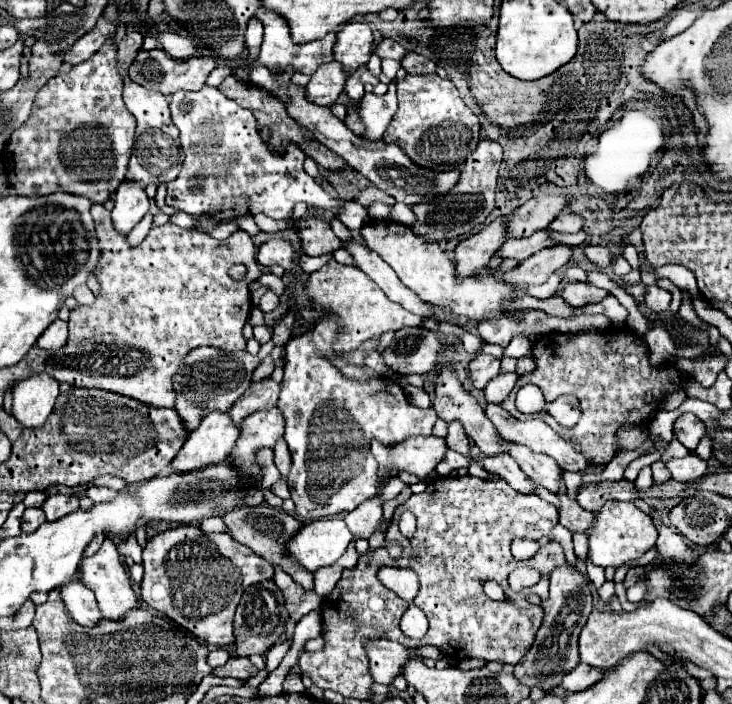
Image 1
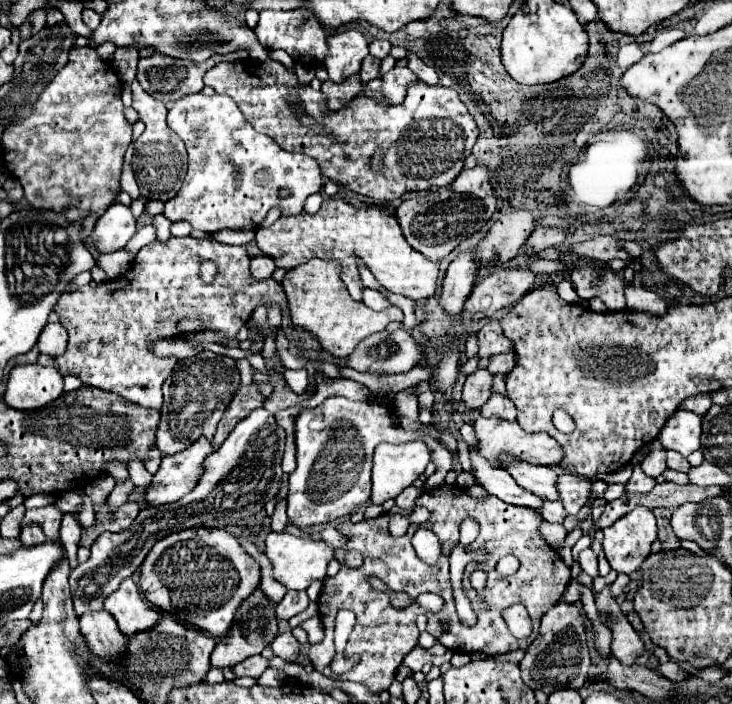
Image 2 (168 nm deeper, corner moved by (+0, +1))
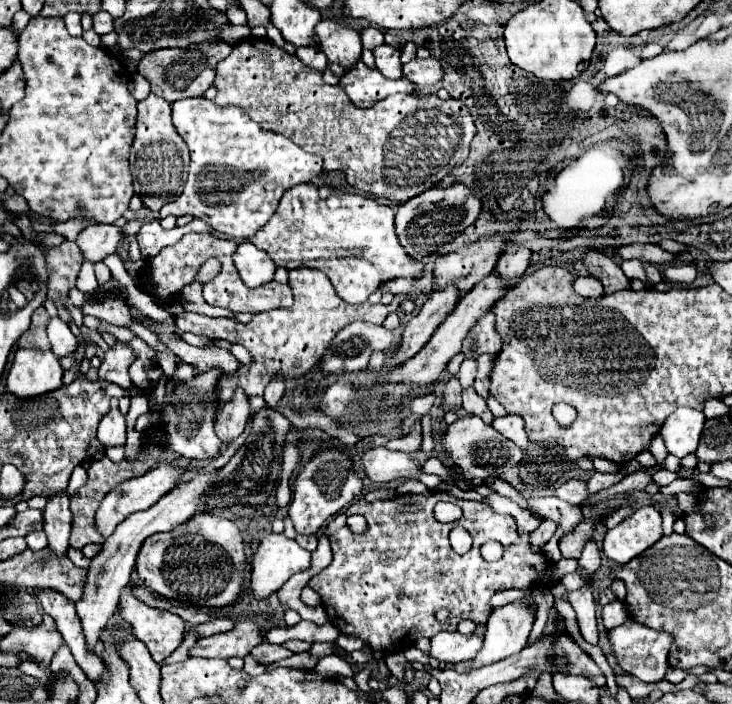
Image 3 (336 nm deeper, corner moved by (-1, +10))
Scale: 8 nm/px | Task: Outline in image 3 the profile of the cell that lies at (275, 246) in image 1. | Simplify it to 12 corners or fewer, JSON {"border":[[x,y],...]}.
{"border":[[251,242],[237,246],[233,264],[249,288],[273,280],[277,266]]}

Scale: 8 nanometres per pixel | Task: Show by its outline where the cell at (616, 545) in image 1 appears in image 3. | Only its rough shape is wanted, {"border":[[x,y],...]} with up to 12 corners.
{"border":[[641,506],[607,530],[603,552],[627,564],[663,536],[661,514]]}

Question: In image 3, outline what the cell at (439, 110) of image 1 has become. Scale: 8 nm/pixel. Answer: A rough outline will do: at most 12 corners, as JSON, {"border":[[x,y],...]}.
{"border":[[267,38],[217,64],[217,106],[395,204],[461,166],[461,100],[363,110]]}

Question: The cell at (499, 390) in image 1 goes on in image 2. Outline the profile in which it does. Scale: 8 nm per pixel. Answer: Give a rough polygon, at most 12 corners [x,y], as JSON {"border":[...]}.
{"border":[[492,393],[484,417],[498,415],[514,421],[516,407],[506,395]]}

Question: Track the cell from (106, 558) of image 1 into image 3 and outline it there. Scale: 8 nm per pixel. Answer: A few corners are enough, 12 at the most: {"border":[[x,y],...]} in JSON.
{"border":[[123,588],[121,618],[161,664],[185,638],[185,620]]}

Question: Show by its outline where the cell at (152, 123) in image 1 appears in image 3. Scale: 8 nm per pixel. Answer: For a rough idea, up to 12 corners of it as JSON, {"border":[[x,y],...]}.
{"border":[[169,102],[137,104],[135,194],[159,212],[183,192],[189,148]]}

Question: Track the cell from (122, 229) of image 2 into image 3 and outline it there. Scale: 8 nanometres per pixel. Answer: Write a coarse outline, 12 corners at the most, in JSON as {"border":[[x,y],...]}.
{"border":[[85,228],[75,242],[83,260],[101,262],[115,252],[121,228]]}

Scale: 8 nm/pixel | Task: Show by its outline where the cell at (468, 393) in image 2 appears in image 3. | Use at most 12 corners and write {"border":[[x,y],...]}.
{"border":[[473,390],[463,392],[463,408],[483,418],[489,426],[493,414],[485,400]]}

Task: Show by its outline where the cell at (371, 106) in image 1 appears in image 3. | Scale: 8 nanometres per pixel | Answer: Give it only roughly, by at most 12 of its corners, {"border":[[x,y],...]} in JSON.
{"border":[[413,58],[403,66],[415,86],[433,86],[443,78],[437,58]]}

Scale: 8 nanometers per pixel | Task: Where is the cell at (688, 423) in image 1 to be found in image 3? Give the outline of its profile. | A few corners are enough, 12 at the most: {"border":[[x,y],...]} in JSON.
{"border":[[675,410],[661,428],[669,454],[693,454],[699,446],[703,412]]}

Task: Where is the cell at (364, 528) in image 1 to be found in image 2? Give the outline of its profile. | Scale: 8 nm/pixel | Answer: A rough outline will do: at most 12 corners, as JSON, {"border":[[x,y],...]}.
{"border":[[424,441],[374,449],[372,505],[394,499],[432,461]]}

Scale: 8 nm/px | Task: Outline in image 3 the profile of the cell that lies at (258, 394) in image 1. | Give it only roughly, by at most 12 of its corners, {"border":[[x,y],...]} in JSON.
{"border":[[241,388],[215,418],[221,442],[235,440],[249,420],[249,398]]}

